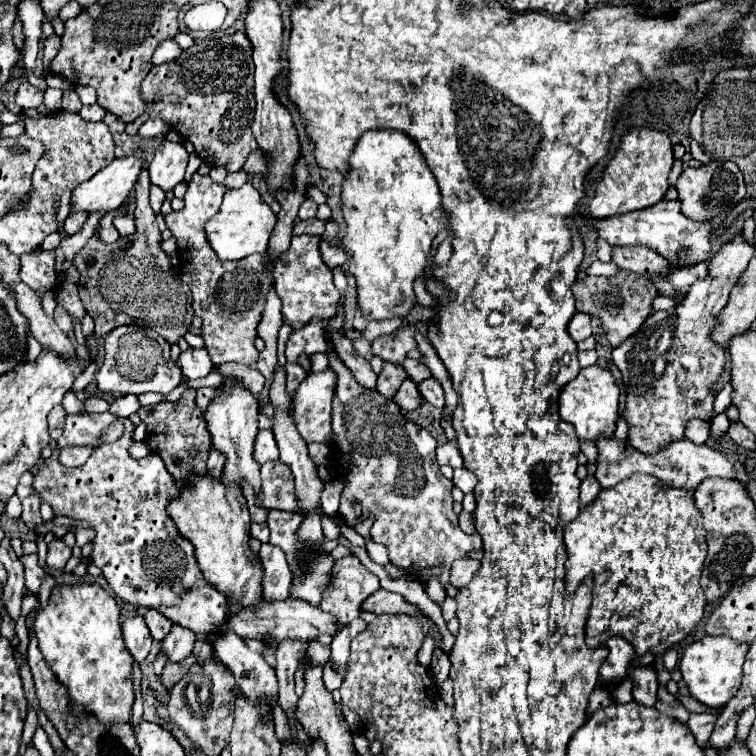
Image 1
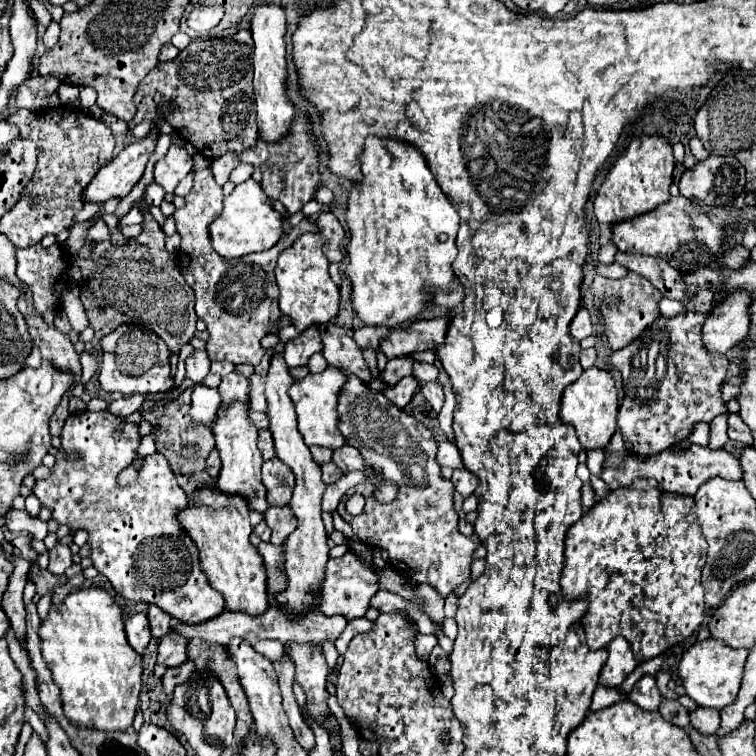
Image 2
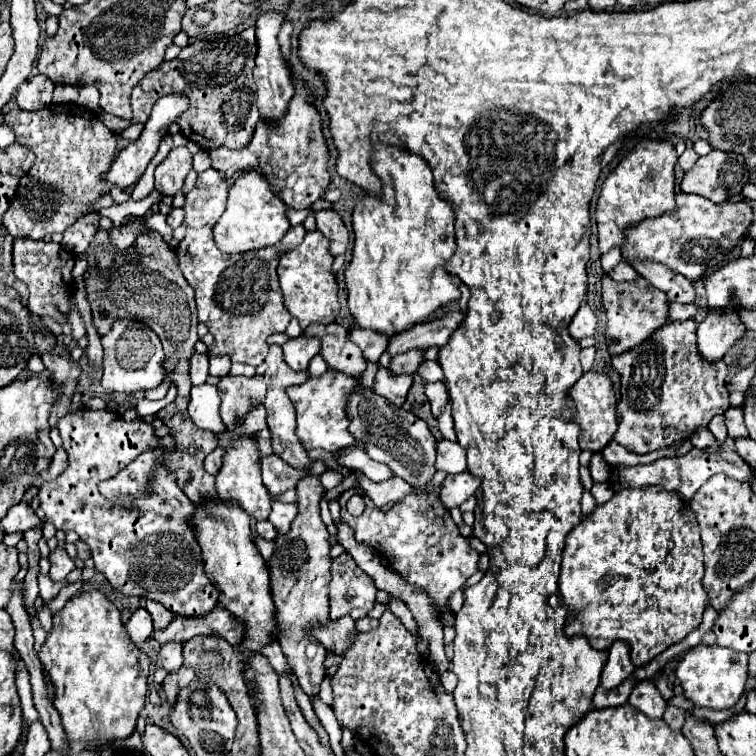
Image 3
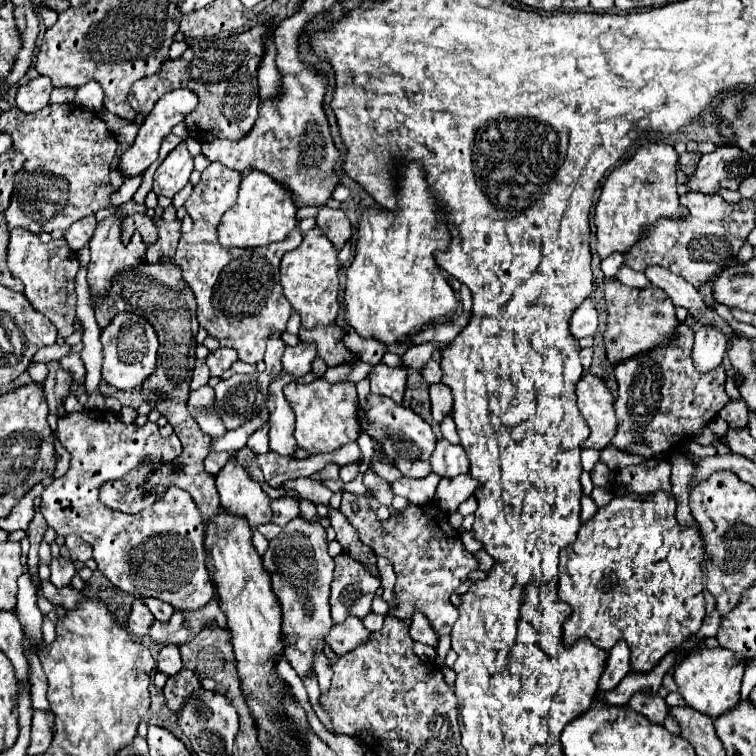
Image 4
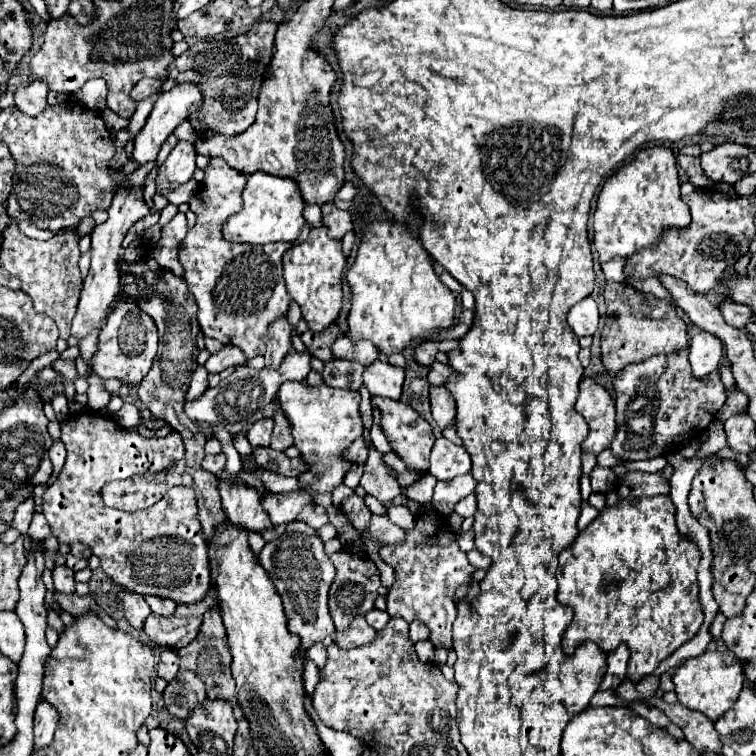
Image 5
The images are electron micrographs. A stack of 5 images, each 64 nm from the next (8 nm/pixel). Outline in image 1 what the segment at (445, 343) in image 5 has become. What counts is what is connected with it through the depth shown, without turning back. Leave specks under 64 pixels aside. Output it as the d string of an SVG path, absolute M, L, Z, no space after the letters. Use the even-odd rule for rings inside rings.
M384 362L384 368L382 372L378 374L378 392L382 396L386 396L388 400L392 400L394 392L400 388L400 384L406 380L406 372L402 366L394 366L394 364L388 364Z

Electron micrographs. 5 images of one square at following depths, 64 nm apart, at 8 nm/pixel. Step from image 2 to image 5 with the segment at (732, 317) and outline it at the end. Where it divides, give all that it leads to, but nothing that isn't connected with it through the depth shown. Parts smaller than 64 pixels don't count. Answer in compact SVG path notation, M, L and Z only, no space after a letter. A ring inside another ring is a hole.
M694 332L690 338L690 364L696 378L702 378L714 372L720 366L724 356L724 346L720 338L712 336L710 332Z

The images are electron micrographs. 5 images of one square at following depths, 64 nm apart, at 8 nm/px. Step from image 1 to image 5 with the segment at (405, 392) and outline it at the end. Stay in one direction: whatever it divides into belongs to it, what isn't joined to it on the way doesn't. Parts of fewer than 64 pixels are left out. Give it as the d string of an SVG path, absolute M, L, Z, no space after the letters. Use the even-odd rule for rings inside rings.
M376 360L374 364L366 366L364 386L370 390L372 396L400 400L402 382L404 382L404 368L390 366L388 362L382 360Z

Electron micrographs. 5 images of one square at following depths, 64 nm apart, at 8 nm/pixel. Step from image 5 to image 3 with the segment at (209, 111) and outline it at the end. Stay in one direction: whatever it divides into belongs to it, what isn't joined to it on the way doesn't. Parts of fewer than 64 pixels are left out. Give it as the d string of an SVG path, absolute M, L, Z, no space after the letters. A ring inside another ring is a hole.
M246 28L244 32L234 34L234 36L226 36L226 38L196 38L196 40L192 40L186 48L182 48L182 52L174 60L162 62L160 68L148 72L140 80L140 84L132 92L134 116L130 122L132 124L146 122L154 102L160 96L166 96L172 92L184 94L184 96L188 96L190 106L182 116L178 116L176 124L180 126L180 132L188 140L196 142L204 152L210 152L212 148L220 148L220 146L226 146L226 148L248 146L248 140L252 138L252 132L260 120L260 114L256 108L256 86L252 80L252 68L254 68L256 52L258 52L258 48L256 48L256 40L254 40L254 28Z

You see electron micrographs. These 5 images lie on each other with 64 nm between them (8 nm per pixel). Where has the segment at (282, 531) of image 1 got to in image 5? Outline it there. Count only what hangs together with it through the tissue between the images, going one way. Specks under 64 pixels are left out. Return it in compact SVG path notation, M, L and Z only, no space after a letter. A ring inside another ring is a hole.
M304 492L304 496L300 500L292 500L292 498L274 498L274 494L266 494L264 496L264 508L270 514L272 524L288 524L294 522L298 512L306 506L312 504L312 498Z

